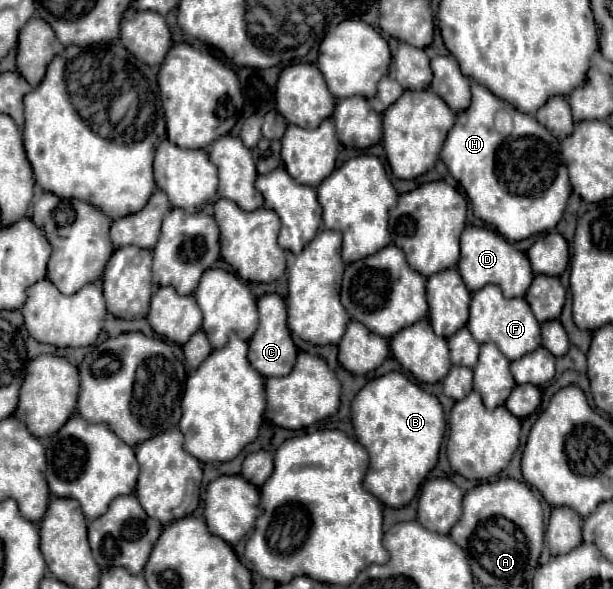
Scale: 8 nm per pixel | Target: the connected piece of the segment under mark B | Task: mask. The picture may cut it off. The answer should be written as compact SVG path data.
M388 372L370 380L352 402L356 440L370 454L364 486L386 506L402 508L412 502L420 484L438 462L446 430L442 404L402 372Z

